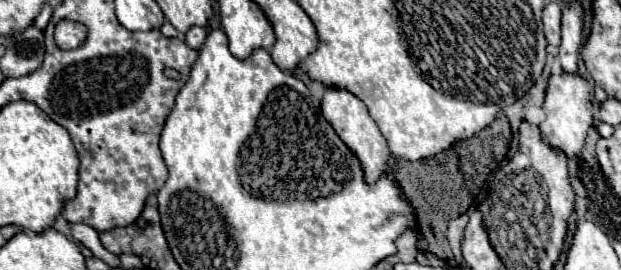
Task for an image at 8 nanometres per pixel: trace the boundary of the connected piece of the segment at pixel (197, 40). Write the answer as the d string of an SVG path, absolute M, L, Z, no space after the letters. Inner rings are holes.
M192 26L186 32L186 36L184 36L184 42L190 48L194 48L194 50L200 50L200 46L204 44L204 40L206 40L206 28L200 28L200 26Z

